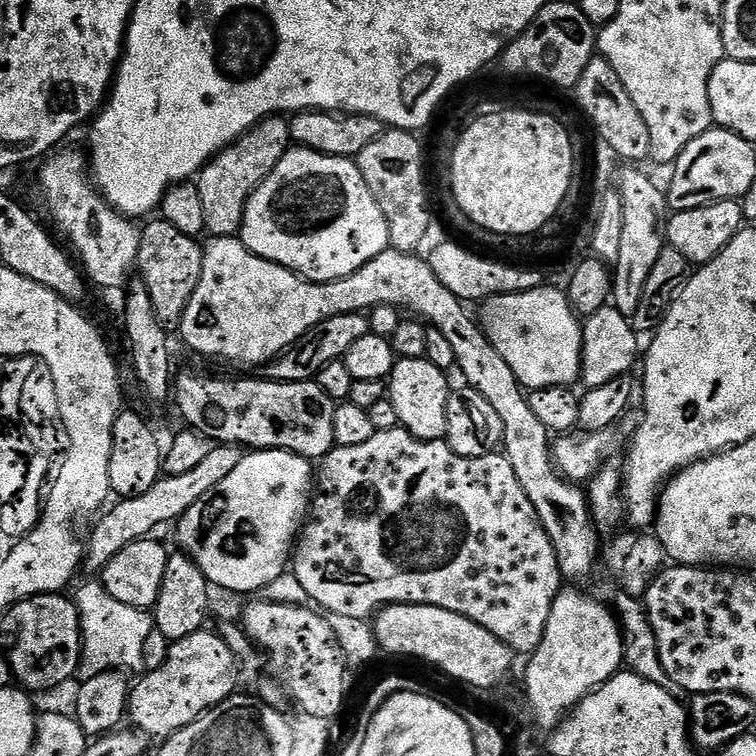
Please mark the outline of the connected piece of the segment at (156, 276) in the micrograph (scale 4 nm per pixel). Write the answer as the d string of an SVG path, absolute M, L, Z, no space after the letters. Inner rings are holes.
M163 218L152 219L147 221L148 225L143 225L140 233L140 249L136 259L138 279L146 286L150 302L154 302L154 314L161 324L176 326L183 318L194 290L198 290L198 282L202 278L204 249L197 237L182 234L182 230L170 226L170 222Z

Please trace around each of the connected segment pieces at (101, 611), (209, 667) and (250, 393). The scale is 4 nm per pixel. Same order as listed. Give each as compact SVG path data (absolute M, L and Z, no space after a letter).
M100 582L82 585L74 593L74 599L76 609L80 611L82 651L78 672L81 677L92 677L112 669L129 670L143 661L146 638L150 638L154 630L151 611L118 602L118 598L111 596Z
M201 630L168 646L168 656L157 668L145 671L128 693L127 719L149 738L167 738L190 726L214 706L224 703L236 688L238 661L224 637L215 631Z
M184 372L175 377L174 400L180 416L194 432L203 432L216 444L234 444L248 450L280 448L319 462L337 447L334 438L336 404L315 382L306 380L223 380Z

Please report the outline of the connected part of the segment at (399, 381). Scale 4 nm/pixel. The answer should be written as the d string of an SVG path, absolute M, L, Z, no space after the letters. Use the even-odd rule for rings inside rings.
M427 358L423 360L397 359L392 375L386 384L387 399L392 401L394 414L398 414L400 427L405 428L419 440L444 440L448 434L446 406L450 385L445 369L434 366Z

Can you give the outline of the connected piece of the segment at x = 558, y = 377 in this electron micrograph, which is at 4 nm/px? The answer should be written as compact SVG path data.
M541 286L534 290L492 296L483 301L478 323L486 338L506 358L518 382L528 390L567 388L580 379L580 355L584 329L563 287Z

